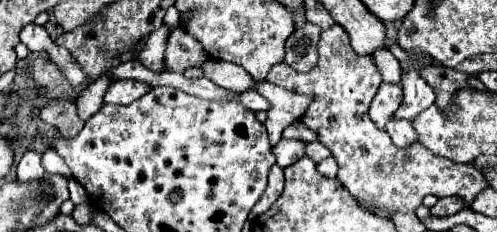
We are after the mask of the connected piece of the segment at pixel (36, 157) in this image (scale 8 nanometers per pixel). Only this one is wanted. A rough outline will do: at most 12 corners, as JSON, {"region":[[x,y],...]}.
{"region":[[26,151],[18,163],[18,179],[30,181],[44,175],[42,153]]}

